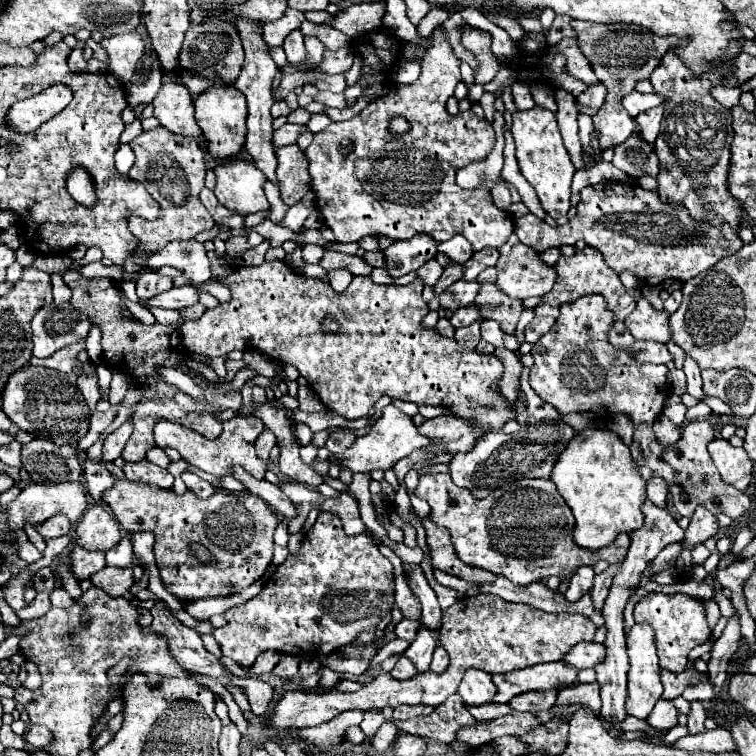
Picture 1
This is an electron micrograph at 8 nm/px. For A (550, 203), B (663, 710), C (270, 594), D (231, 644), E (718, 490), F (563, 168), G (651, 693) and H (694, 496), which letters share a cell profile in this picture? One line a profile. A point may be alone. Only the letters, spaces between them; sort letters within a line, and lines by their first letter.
A F
B
C D
E H
G

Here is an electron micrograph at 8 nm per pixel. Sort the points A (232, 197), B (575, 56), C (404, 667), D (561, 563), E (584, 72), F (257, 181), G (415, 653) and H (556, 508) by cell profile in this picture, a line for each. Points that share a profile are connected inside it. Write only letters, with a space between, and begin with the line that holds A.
A F
B E
C
D H
G

